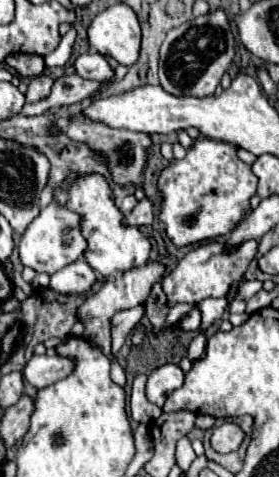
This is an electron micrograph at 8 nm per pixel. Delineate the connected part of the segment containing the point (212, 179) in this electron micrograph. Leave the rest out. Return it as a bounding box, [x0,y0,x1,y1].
[159,139,257,247]

